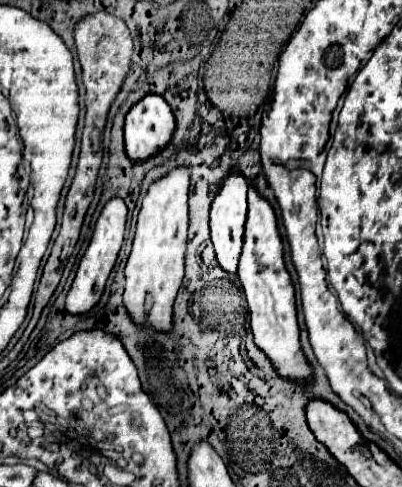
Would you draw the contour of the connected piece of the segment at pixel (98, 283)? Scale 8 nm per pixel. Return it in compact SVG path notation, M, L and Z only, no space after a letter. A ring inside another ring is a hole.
M111 198L99 220L97 220L97 226L93 230L93 238L91 238L91 244L85 252L85 256L81 258L79 262L79 268L77 268L77 274L75 274L75 280L73 280L73 286L67 294L67 312L69 314L85 314L89 312L91 308L95 308L101 300L101 294L105 290L105 284L107 284L107 278L115 266L115 260L117 260L117 254L121 250L121 244L123 244L123 234L125 234L125 218L127 218L127 206L121 198Z

